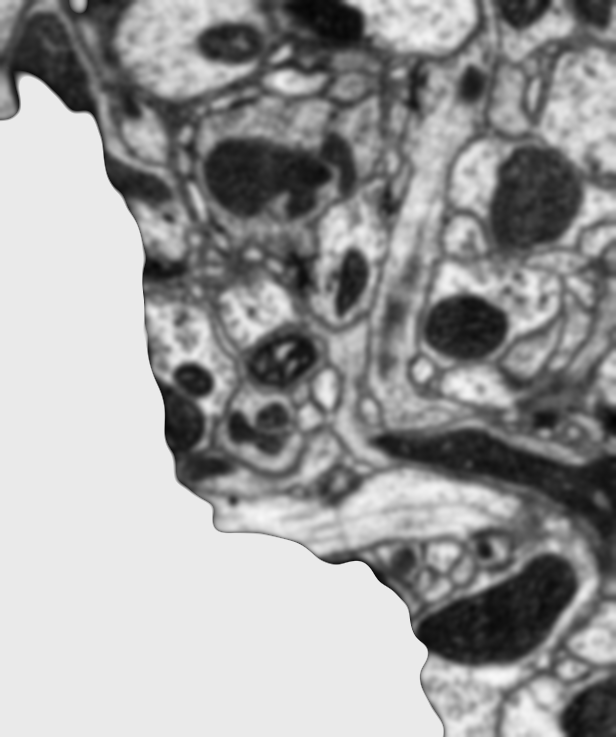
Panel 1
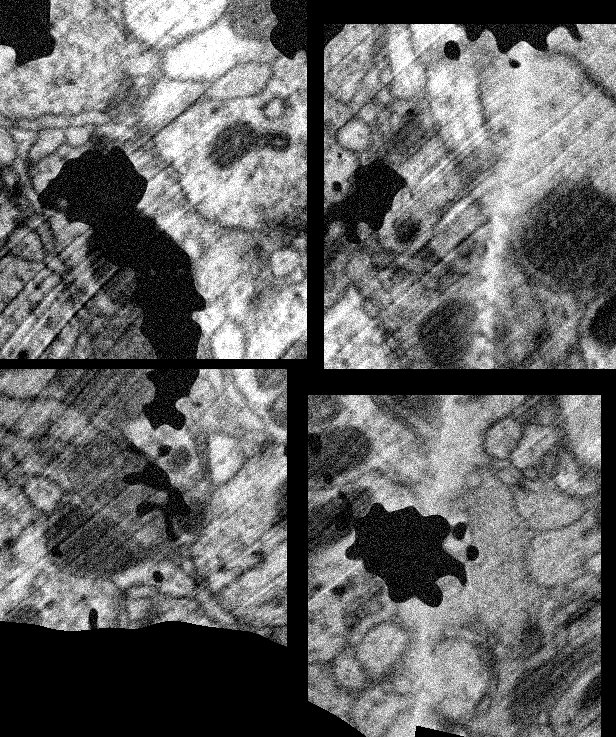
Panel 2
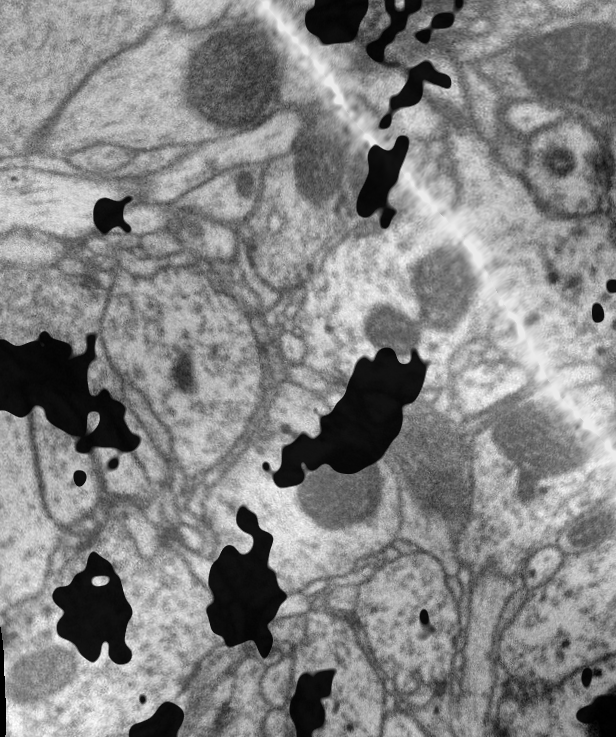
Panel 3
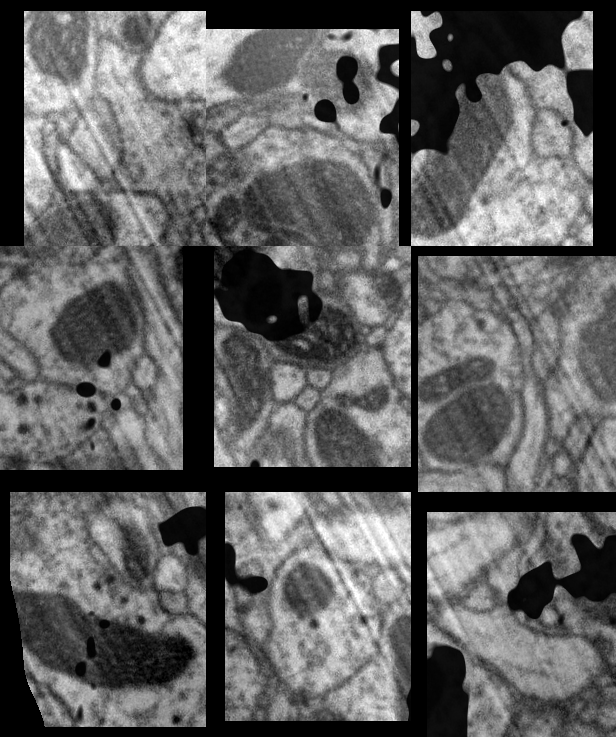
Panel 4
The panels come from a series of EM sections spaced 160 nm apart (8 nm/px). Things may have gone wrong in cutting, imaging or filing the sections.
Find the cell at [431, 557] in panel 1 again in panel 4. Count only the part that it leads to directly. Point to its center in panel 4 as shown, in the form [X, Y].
[169, 576]

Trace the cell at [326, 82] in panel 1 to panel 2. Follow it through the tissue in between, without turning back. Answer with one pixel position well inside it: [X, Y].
[504, 434]

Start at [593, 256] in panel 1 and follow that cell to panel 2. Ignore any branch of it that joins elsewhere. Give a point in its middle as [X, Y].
[381, 649]

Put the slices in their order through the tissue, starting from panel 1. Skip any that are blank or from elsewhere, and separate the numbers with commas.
1, 4, 2, 3

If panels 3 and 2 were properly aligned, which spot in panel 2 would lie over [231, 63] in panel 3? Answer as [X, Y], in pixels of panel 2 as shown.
[582, 209]

